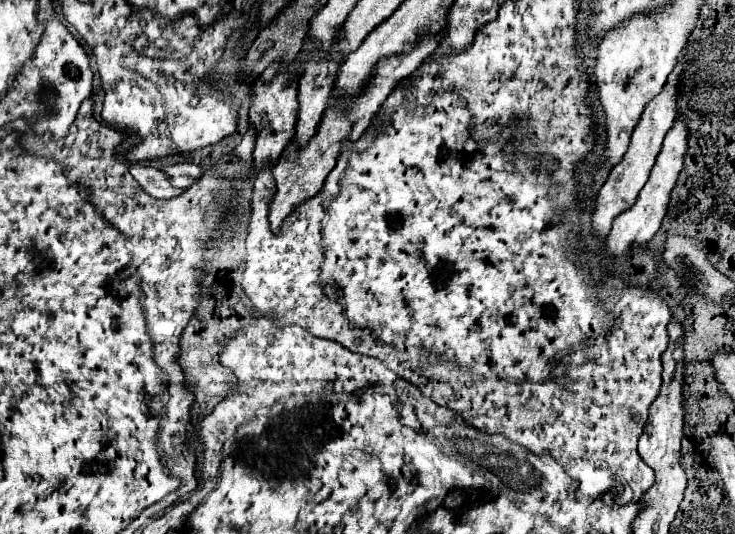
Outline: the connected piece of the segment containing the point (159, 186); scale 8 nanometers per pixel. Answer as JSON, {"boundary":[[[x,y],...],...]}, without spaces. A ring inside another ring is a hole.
{"boundary":[[[136,162],[130,166],[130,174],[134,180],[142,186],[142,190],[154,198],[172,198],[182,192],[182,188],[174,188],[168,182],[168,176],[160,172],[158,168],[146,164],[146,162]]]}

